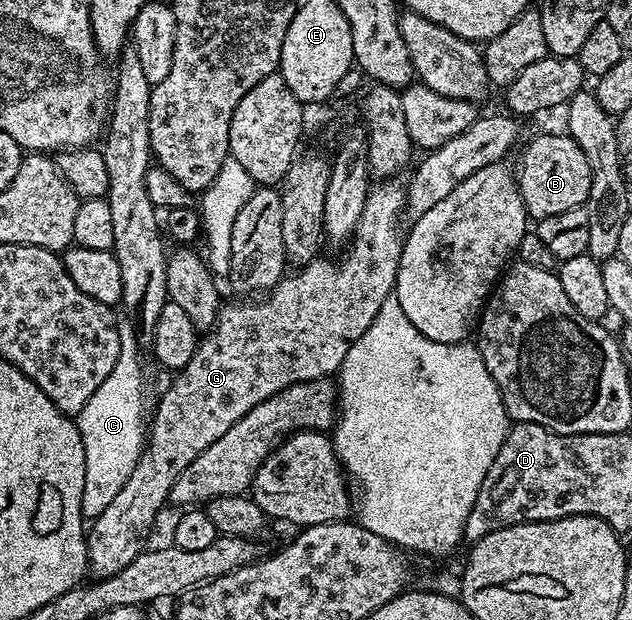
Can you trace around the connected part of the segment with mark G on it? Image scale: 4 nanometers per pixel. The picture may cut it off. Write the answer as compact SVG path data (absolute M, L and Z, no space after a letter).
M380 181L380 183L369 190L366 197L366 205L360 214L360 220L356 226L356 234L352 236L347 244L344 256L335 263L332 259L324 259L325 257L317 257L311 259L310 262L303 264L293 273L285 274L284 278L267 292L263 297L257 298L255 301L236 301L240 303L225 302L219 313L216 314L216 326L211 331L207 332L197 342L196 352L194 357L190 357L190 361L181 371L175 376L176 379L164 391L164 396L160 399L160 404L156 407L156 416L151 416L150 430L146 435L146 442L143 451L140 453L138 465L134 465L134 473L130 473L130 481L126 481L126 485L122 485L122 490L119 491L118 497L114 497L114 501L110 501L110 505L97 519L91 520L90 526L86 531L88 541L88 570L97 580L105 579L106 577L114 577L114 573L118 573L122 569L126 569L126 565L130 565L130 561L134 561L134 557L138 557L140 552L145 550L148 539L148 534L152 531L152 526L156 523L156 514L164 507L164 502L169 502L172 486L174 481L178 481L178 477L182 473L182 469L186 469L186 465L190 465L190 461L194 461L206 449L210 449L210 445L214 445L214 441L218 441L218 437L222 437L222 433L226 433L226 429L230 429L238 421L242 421L242 417L246 417L246 413L250 413L250 409L254 409L254 405L258 405L262 401L266 401L270 397L274 397L282 389L286 389L290 385L298 385L306 381L314 381L315 379L326 379L335 376L339 372L342 361L346 357L346 353L350 353L350 345L354 345L354 341L358 341L358 337L362 337L362 333L366 333L366 329L370 329L370 325L374 321L374 317L378 317L378 309L382 309L382 301L386 301L386 297L394 294L396 285L396 274L398 273L398 265L400 264L400 254L404 248L402 242L402 231L400 235L399 227L402 224L402 215L404 209L404 197L406 187L400 181Z

